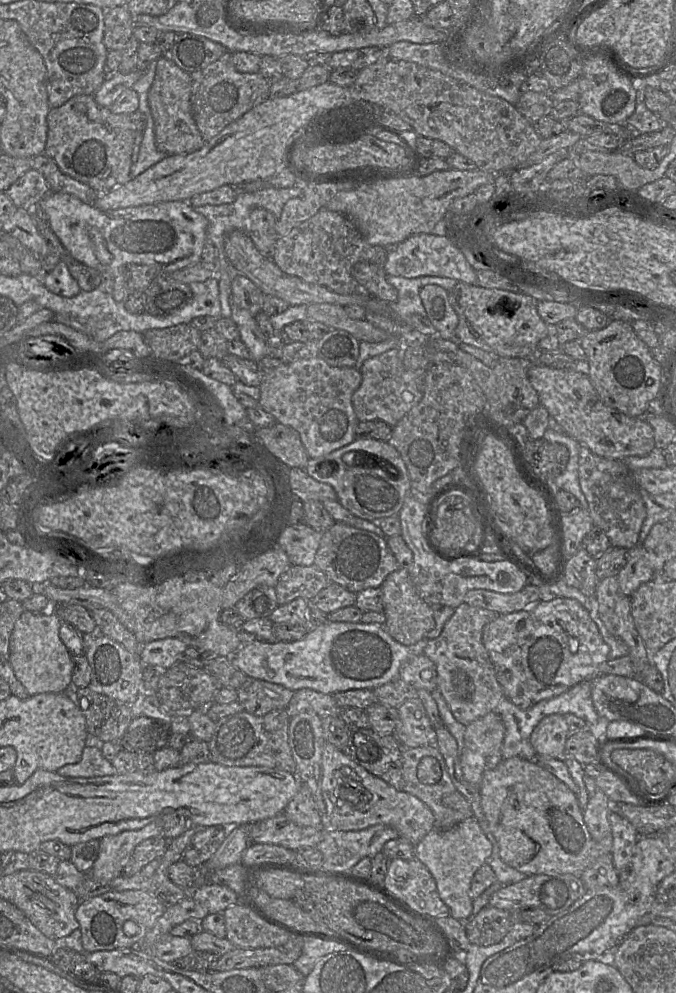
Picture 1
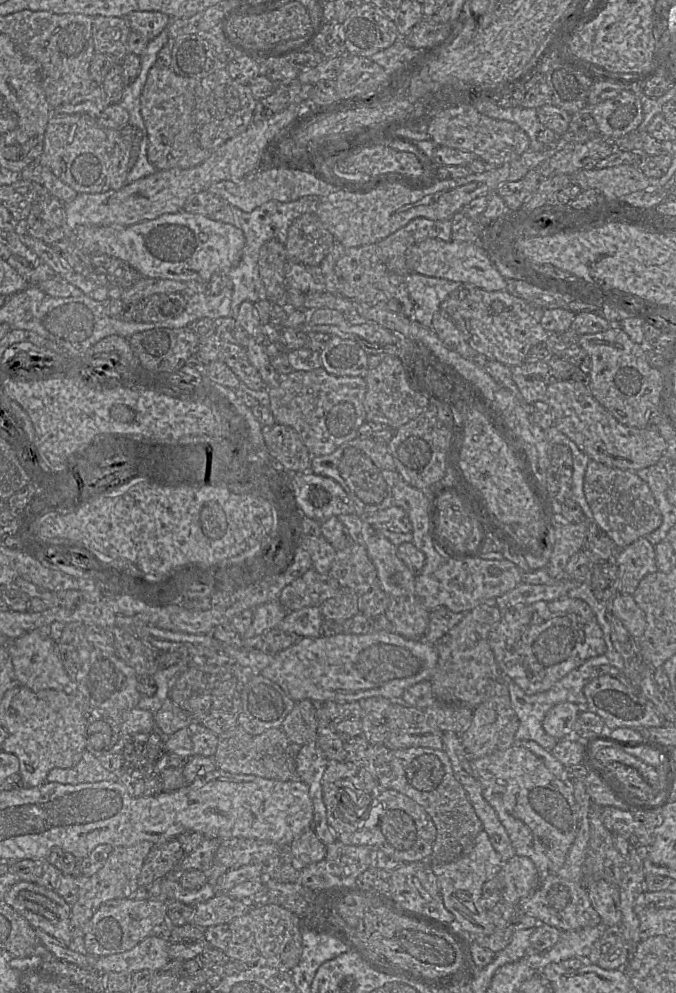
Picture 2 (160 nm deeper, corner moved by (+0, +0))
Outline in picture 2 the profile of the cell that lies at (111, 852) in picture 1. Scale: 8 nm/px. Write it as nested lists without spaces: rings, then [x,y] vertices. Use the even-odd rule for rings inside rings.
[[[142,841],[134,846],[115,847],[96,874],[90,877],[76,876],[78,899],[71,906],[71,925],[75,933],[83,934],[86,925],[104,902],[114,899],[136,899],[145,895],[142,894],[138,878],[145,858],[153,845],[149,841]]]

